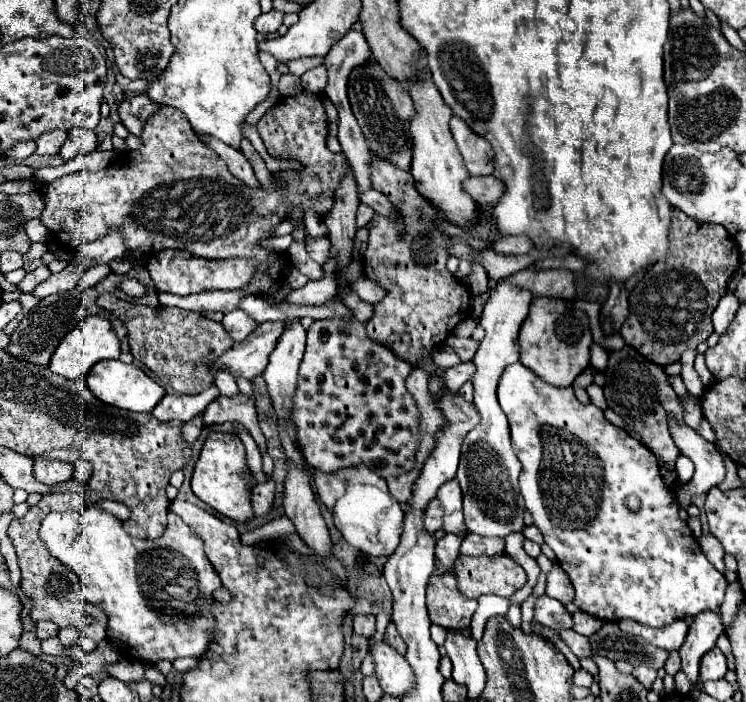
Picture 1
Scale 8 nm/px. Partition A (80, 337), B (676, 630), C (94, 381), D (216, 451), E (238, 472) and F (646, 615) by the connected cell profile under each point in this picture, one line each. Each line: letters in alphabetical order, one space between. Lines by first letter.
A
B
C
D E
F

